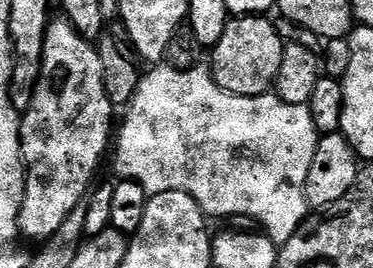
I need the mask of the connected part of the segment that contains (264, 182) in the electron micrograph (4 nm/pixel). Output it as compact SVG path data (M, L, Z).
M156 65L152 71L141 78L135 97L131 103L127 104L128 116L124 119L124 124L119 124L117 135L114 139L114 151L116 147L116 171L120 174L121 180L129 179L142 189L147 191L149 196L166 193L167 190L181 190L188 193L201 207L205 216L224 215L249 215L259 221L261 228L266 232L273 243L279 245L290 241L294 233L304 224L304 220L310 214L310 208L306 201L304 192L304 182L306 173L310 173L310 161L314 161L314 149L318 142L318 132L314 125L314 117L310 117L310 109L306 105L290 105L282 101L275 93L266 95L255 95L245 97L245 95L231 95L228 91L223 91L221 87L212 80L211 74L207 70L193 69L191 71L177 71L169 65Z

